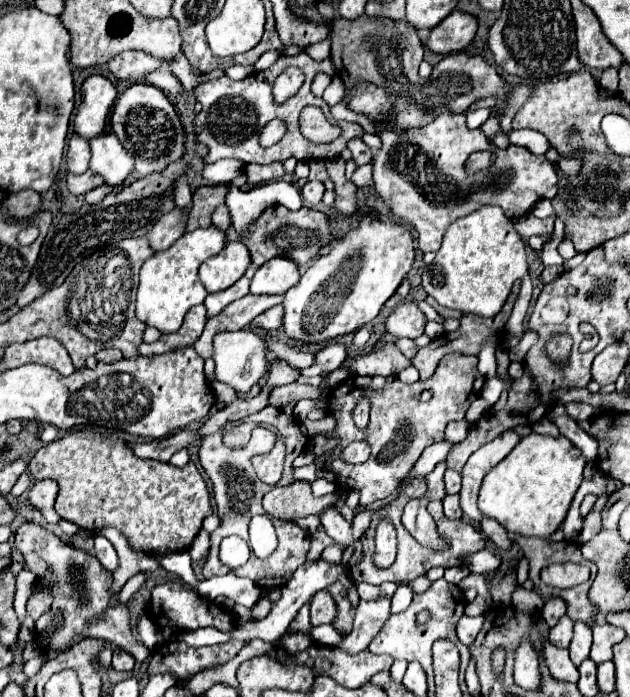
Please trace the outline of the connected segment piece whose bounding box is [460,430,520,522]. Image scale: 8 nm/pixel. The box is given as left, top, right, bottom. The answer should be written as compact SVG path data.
M506 430L492 442L478 448L468 458L468 462L462 470L462 490L460 490L460 508L462 508L464 516L468 516L470 520L476 520L476 522L482 520L482 512L476 506L482 480L498 462L502 462L512 452L512 448L518 442L520 442L520 438L516 438L516 434L512 430Z

